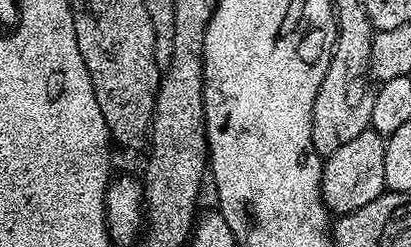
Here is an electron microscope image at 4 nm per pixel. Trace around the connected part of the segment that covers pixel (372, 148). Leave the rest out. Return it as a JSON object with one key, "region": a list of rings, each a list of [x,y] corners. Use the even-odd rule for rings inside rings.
{"region":[[[374,130],[358,133],[351,141],[346,141],[332,155],[323,160],[320,169],[320,198],[333,216],[339,217],[362,205],[370,205],[374,197],[383,195],[386,188],[386,139]]]}

